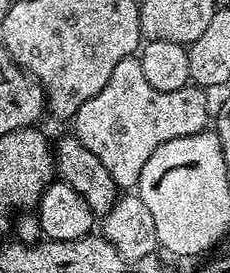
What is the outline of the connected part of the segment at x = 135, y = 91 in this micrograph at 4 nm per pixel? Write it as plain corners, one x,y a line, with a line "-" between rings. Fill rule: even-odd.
133,56
121,60
110,75
110,80
106,80
106,88
102,88
98,96
90,96
90,100
78,108
74,119
74,135
102,160
103,167
110,172
119,188
135,187
142,176
142,168
146,168
146,160
150,160
150,156
154,156
162,144
182,136
205,133
207,126
204,125
210,122
210,106
208,110
208,98
204,94
207,93
195,84
178,88
178,92
158,92
158,88
153,88
146,76
142,76
139,57

